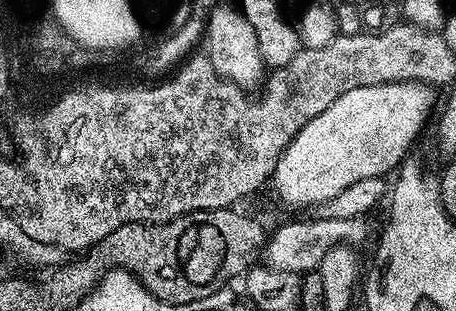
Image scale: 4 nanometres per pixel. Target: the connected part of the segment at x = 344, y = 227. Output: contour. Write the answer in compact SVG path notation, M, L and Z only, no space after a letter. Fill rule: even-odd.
M314 216L314 221L289 221L281 225L277 230L268 234L263 258L270 270L282 273L295 273L305 275L316 270L320 261L334 246L357 247L360 241L369 237L369 229L365 217L355 219L327 219L326 217Z

